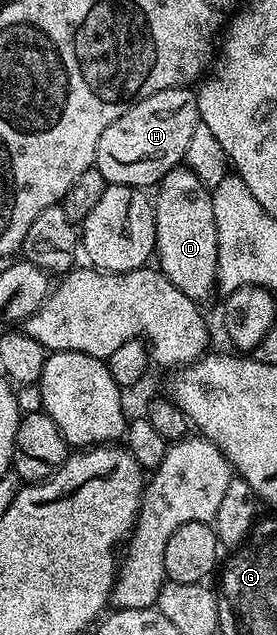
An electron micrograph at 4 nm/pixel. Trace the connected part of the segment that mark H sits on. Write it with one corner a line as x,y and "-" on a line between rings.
189,87
160,90
124,110
96,146
94,163
109,184
123,184
143,190
157,185
186,159
188,141
199,123
198,98

